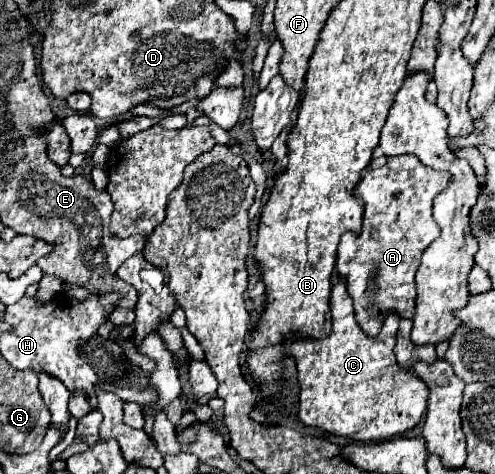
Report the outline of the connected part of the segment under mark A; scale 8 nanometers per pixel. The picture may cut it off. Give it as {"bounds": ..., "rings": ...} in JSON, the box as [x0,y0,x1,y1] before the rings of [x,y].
{"bounds":[337,156,451,336],"rings":[[[389,156],[387,164],[383,168],[367,168],[355,186],[355,196],[365,202],[363,212],[363,226],[361,232],[345,232],[339,242],[337,250],[337,272],[347,278],[347,292],[353,298],[357,322],[369,336],[377,336],[385,312],[397,312],[399,316],[413,318],[415,312],[415,272],[419,268],[419,260],[423,250],[439,236],[437,224],[431,216],[433,198],[443,192],[451,182],[449,172],[437,172],[433,168],[427,168],[417,160],[417,156]]]}

